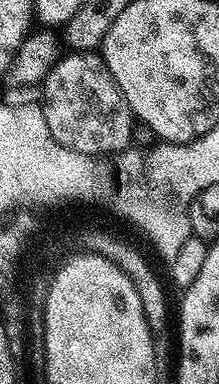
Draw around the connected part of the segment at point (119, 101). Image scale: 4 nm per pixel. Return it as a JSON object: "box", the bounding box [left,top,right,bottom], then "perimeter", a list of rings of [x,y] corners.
{"box":[42,50,134,156],"perimeter":[[[72,50],[61,55],[43,81],[42,90],[42,113],[49,133],[65,148],[88,155],[108,156],[110,152],[118,154],[129,147],[133,139],[134,115],[101,53]]]}

